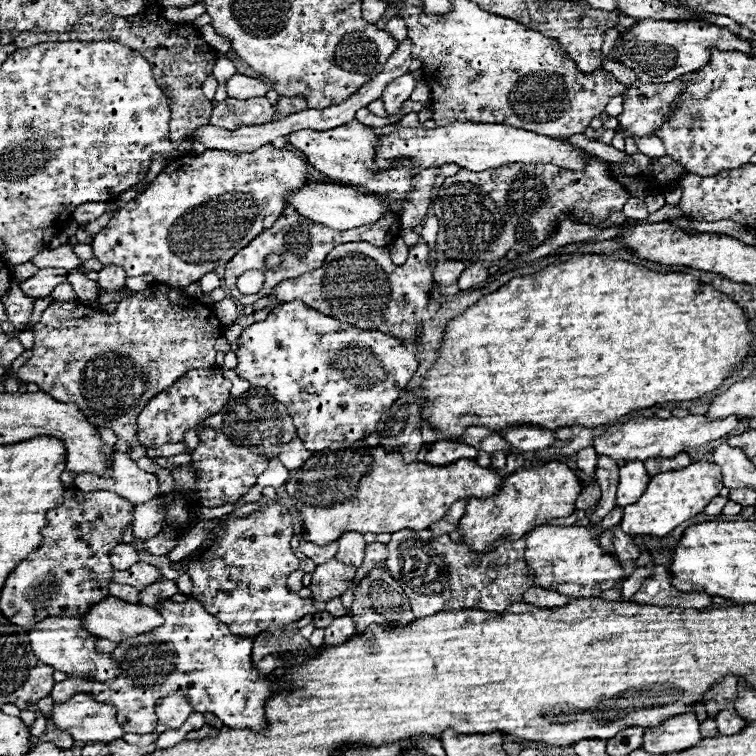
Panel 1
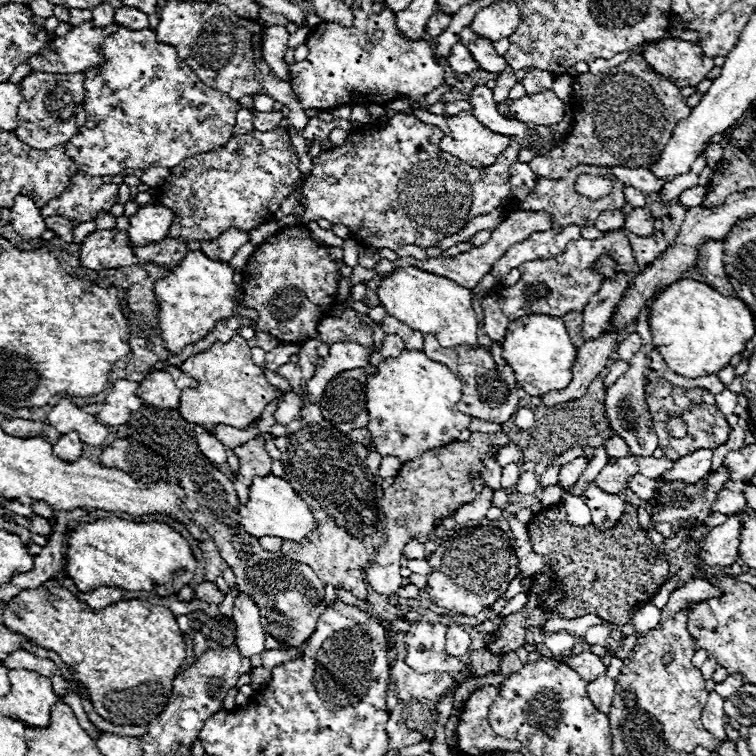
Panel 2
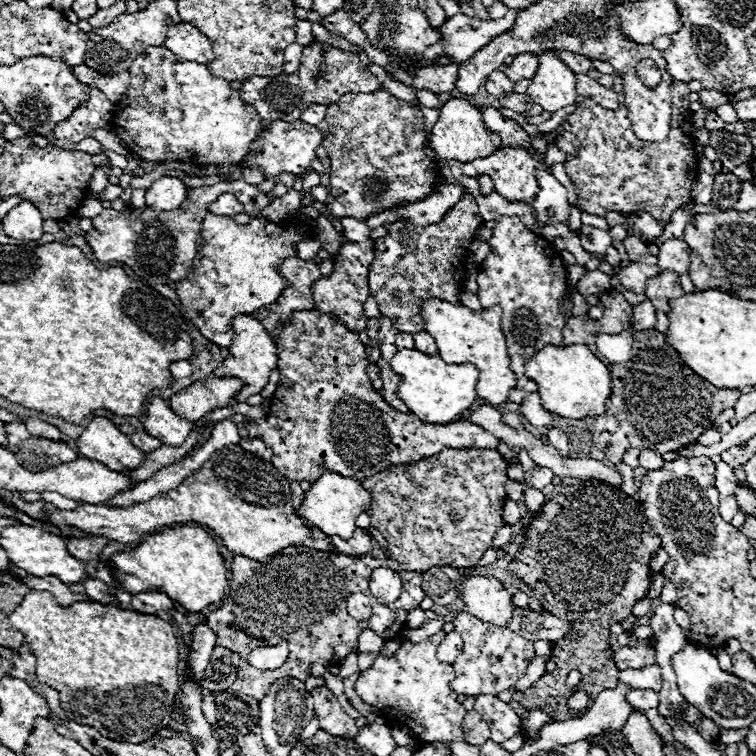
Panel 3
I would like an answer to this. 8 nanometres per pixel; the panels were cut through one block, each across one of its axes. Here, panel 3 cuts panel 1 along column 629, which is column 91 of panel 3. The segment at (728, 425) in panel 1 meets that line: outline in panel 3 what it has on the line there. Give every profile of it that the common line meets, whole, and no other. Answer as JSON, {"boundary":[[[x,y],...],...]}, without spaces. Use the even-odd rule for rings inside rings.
{"boundary":[[[96,416],[76,440],[76,452],[82,458],[102,462],[110,470],[126,472],[138,468],[146,454],[132,446],[126,434],[122,434],[108,418]]]}

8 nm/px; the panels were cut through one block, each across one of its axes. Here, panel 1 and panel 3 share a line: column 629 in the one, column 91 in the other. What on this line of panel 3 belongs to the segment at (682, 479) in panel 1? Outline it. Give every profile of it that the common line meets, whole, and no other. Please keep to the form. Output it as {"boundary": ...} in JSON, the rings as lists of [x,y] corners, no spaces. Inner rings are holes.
{"boundary":[[[238,444],[216,450],[210,460],[196,470],[196,474],[188,476],[180,484],[180,490],[174,488],[162,492],[144,504],[134,504],[128,508],[80,504],[72,512],[56,510],[54,516],[44,514],[44,520],[54,526],[76,526],[86,534],[106,536],[122,544],[136,542],[160,526],[198,522],[214,530],[228,550],[252,560],[262,560],[288,546],[302,544],[310,536],[310,528],[296,516],[292,506],[288,480],[272,466],[272,462],[246,452]]]}

